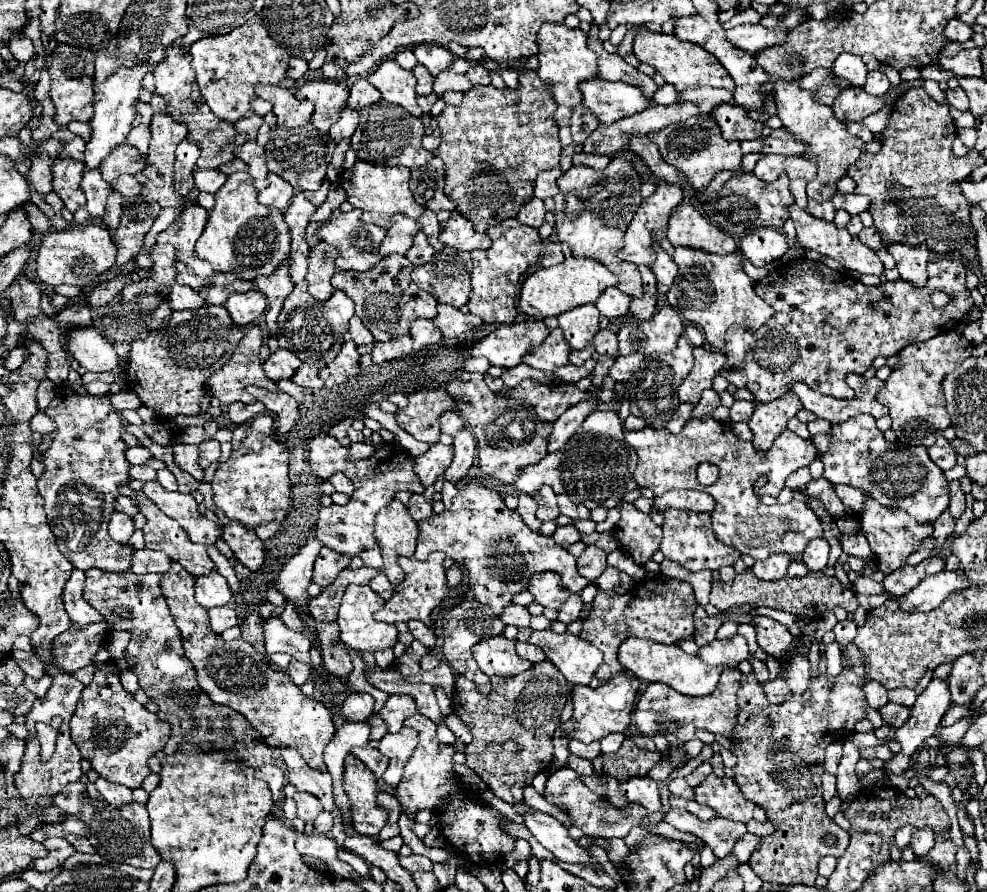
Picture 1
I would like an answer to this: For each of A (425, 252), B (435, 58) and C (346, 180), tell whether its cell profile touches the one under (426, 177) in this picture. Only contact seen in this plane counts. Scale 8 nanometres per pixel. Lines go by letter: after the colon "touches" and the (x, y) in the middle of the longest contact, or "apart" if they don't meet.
A: apart
B: apart
C: touches (412, 194)

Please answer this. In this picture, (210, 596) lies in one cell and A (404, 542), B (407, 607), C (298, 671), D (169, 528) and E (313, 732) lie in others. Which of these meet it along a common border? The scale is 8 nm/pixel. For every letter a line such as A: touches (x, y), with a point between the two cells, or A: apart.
A: apart
B: apart
C: apart
D: touches (206, 574)
E: touches (195, 597)

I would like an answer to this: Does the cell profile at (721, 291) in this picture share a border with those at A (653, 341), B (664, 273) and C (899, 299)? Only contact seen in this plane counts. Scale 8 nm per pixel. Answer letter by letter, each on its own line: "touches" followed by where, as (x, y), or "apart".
A: touches (678, 310)
B: touches (675, 275)
C: touches (743, 325)

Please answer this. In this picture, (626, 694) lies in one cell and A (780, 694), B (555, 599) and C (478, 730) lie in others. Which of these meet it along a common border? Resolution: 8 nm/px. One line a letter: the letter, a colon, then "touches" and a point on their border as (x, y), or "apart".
A: apart
B: apart
C: touches (553, 746)

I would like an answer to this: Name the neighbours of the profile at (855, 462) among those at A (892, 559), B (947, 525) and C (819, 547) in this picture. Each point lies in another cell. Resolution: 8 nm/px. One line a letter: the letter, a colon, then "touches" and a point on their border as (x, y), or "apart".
A: touches (897, 507)
B: touches (939, 515)
C: apart

